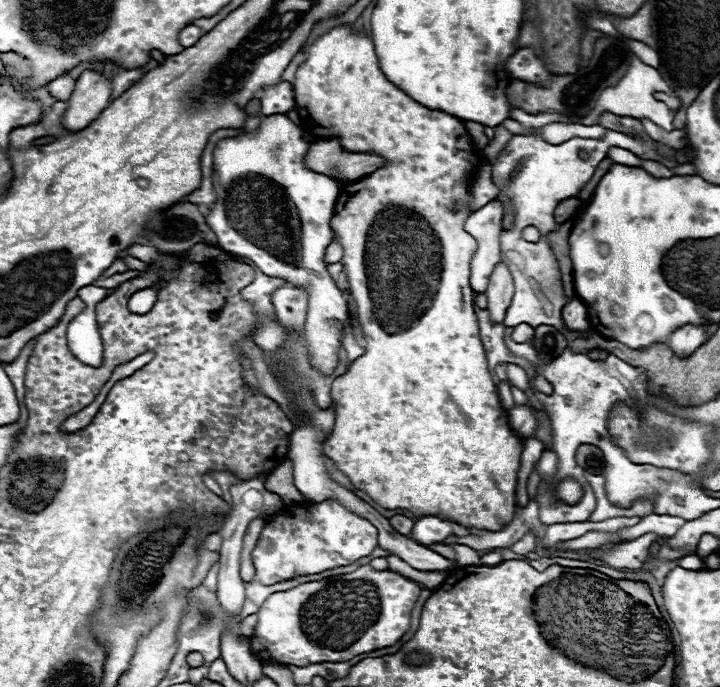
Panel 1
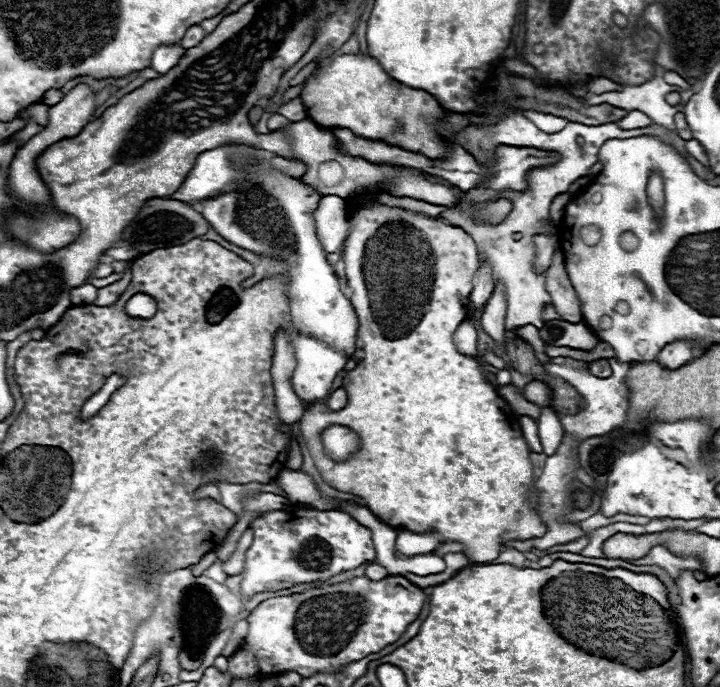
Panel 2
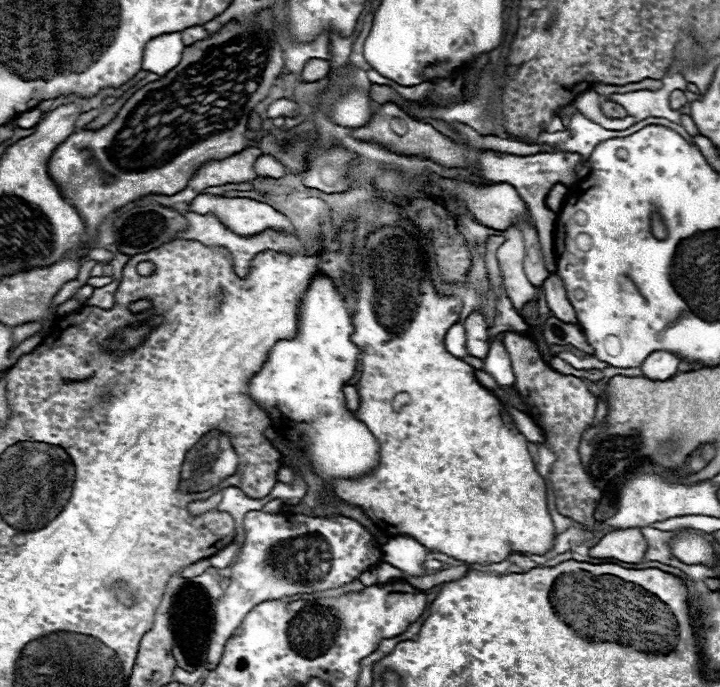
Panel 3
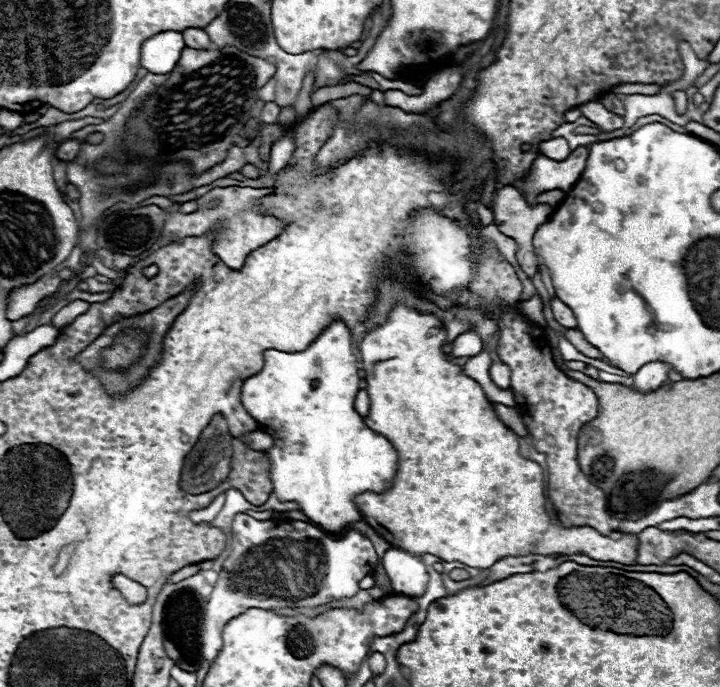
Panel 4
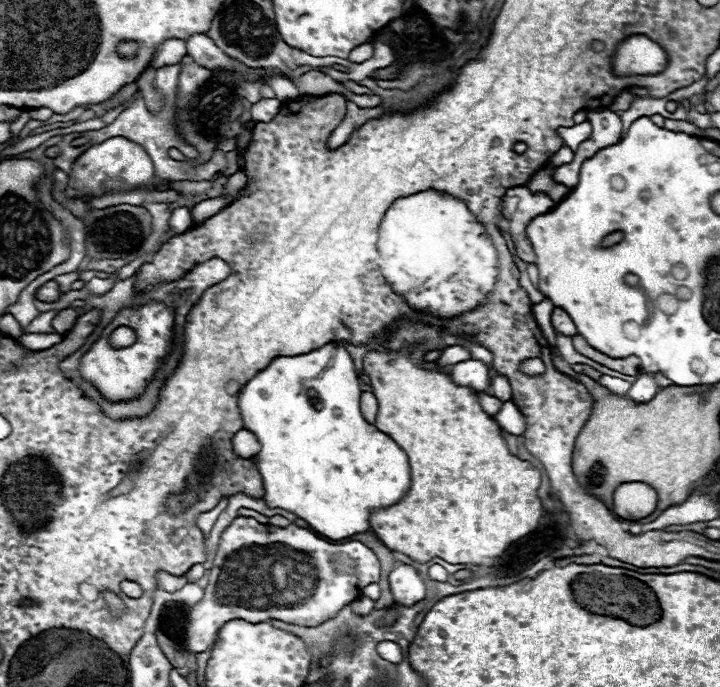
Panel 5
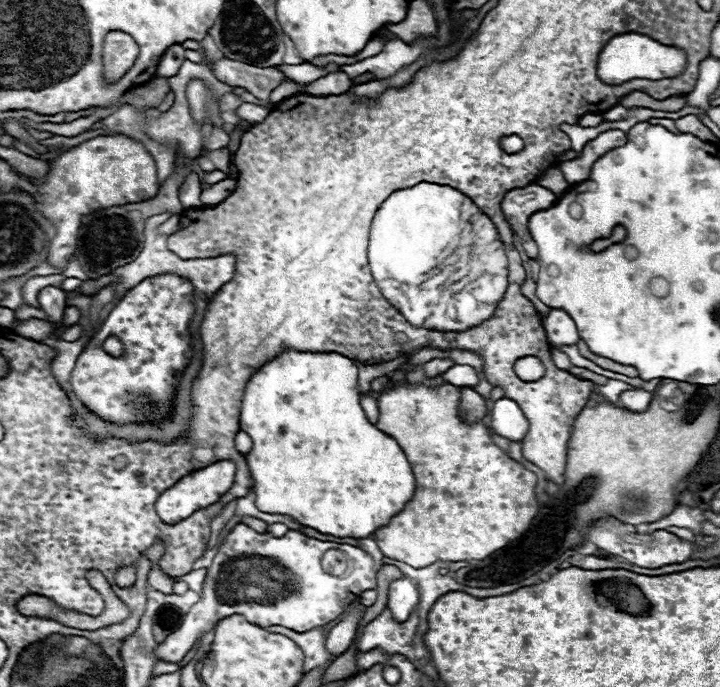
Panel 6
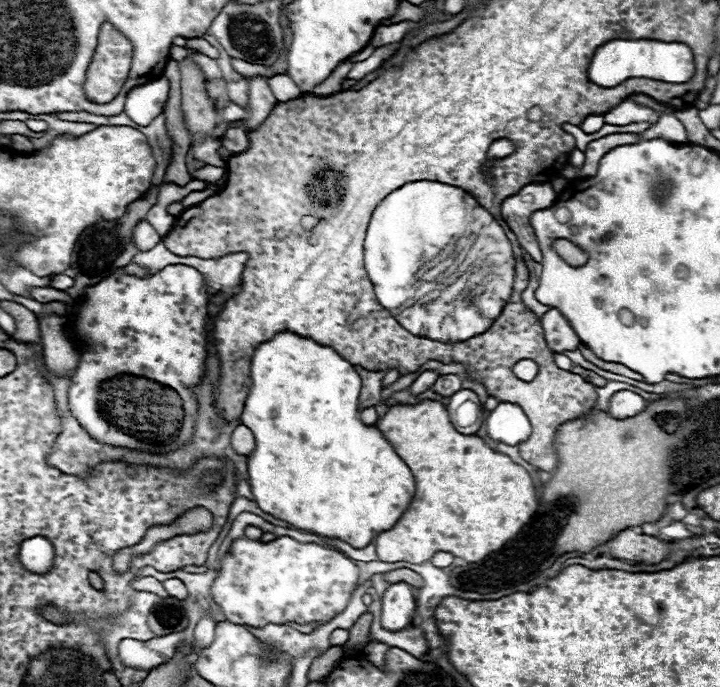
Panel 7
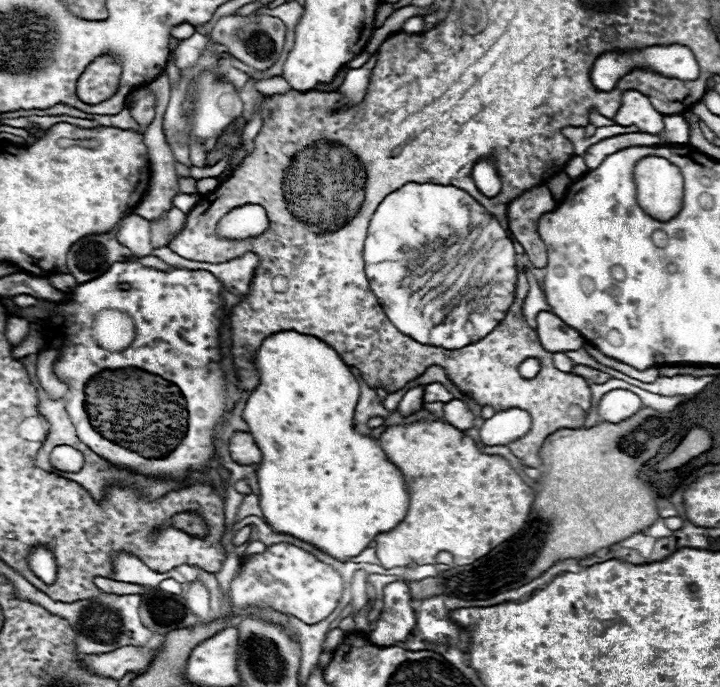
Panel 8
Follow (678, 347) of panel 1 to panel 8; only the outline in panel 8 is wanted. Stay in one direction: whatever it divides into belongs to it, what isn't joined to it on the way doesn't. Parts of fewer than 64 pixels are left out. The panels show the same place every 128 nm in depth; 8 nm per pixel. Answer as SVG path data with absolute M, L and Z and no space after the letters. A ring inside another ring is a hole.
M612 390L602 396L598 404L598 416L604 422L620 422L636 414L640 408L642 408L642 402L636 394L628 390Z

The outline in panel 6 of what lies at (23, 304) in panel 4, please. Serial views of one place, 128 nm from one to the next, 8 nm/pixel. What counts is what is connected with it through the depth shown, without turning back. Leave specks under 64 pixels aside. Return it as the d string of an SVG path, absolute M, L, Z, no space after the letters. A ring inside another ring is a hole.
M46 286L38 294L40 308L46 312L46 322L62 324L62 312L66 308L66 292L54 286Z

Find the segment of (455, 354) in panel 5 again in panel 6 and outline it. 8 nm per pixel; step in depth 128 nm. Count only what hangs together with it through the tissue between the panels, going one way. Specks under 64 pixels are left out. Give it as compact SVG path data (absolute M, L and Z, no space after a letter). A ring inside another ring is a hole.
M430 360L428 364L424 364L424 374L426 378L434 378L438 374L444 374L450 366L452 366L452 360Z

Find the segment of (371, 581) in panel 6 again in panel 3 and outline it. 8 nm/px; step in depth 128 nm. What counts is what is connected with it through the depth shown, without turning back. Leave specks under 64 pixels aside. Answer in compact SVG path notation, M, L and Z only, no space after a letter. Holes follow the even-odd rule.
M254 510L244 516L244 530L246 538L238 560L230 566L230 584L222 598L212 606L214 630L206 652L208 670L218 666L228 636L256 604L280 600L282 596L340 588L382 560L382 552L374 536L356 520L344 516L312 518L302 514L286 516Z

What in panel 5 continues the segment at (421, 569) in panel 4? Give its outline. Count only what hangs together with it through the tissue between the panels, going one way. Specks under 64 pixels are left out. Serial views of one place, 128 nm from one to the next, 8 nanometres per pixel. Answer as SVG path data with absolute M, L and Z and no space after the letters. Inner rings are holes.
M396 564L396 568L390 572L390 590L396 604L402 606L414 606L416 602L424 600L426 586L420 574L408 566L408 564Z

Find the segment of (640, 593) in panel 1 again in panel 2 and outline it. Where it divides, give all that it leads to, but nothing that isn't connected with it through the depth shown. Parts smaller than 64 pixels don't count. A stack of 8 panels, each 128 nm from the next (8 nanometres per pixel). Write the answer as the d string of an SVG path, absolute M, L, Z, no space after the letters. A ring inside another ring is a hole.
M636 573L636 584L634 584L634 586L636 586L636 588L634 588L636 592L654 598L662 608L666 608L667 610L671 609L668 601L668 590L666 590L666 586L658 580L658 576L654 576L654 574Z

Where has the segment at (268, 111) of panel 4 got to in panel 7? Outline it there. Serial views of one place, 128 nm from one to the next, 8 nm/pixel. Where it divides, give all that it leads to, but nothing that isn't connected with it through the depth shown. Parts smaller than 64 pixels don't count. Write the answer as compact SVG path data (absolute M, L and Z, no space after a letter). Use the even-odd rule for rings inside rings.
M228 100L226 102L226 106L218 112L220 114L220 118L224 120L224 122L234 122L234 120L244 120L244 118L248 118L250 114L248 114L248 110L244 110L244 108L240 108L236 102L232 102L232 100Z

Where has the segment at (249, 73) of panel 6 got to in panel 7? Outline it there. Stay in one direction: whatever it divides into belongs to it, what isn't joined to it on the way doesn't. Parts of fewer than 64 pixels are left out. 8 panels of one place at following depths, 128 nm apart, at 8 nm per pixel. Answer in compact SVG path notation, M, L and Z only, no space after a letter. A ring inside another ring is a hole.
M254 76L250 80L250 118L246 120L248 130L256 130L268 118L268 82L264 76Z

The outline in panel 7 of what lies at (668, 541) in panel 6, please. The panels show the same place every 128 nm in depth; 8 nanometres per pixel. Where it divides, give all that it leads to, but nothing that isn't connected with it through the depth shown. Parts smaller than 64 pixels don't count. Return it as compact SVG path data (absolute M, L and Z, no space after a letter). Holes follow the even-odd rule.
M622 530L616 538L608 540L606 546L610 548L610 554L616 558L624 560L634 560L634 562L646 562L646 564L656 564L664 560L668 554L668 542L656 536L646 536L646 534L636 534L634 530Z

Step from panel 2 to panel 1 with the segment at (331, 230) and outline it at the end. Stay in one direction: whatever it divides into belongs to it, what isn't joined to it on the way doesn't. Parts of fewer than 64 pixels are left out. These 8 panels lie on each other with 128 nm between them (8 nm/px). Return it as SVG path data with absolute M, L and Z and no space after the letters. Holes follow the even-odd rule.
M332 232L332 234L334 234L334 238L332 238L332 242L330 242L328 250L326 250L326 262L328 262L328 264L332 264L332 262L340 262L340 258L342 258L342 246L338 244L336 232Z

